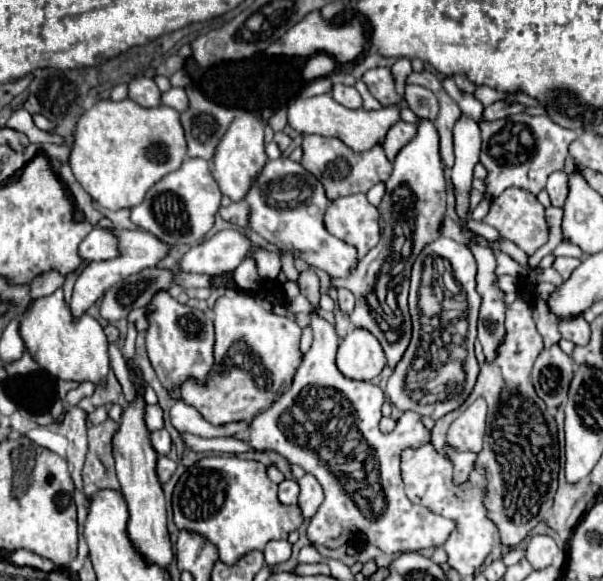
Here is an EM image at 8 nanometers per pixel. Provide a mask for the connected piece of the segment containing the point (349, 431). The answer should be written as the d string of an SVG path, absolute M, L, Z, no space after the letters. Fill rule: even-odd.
M311 313L311 329L313 345L303 357L293 385L273 403L273 407L257 415L253 423L213 427L209 421L201 419L197 409L181 403L179 399L169 411L171 425L177 431L187 431L199 437L243 439L255 449L275 451L289 463L315 475L323 485L325 501L309 521L307 537L311 543L337 549L351 537L365 535L371 545L389 555L441 547L449 537L449 531L453 531L453 521L411 503L405 495L399 471L401 451L429 441L429 431L423 427L421 415L405 411L401 421L397 421L397 427L389 435L383 435L379 431L383 391L369 381L349 379L337 369L335 353L339 339L331 323L321 319L317 313ZM287 437L291 437L293 447L287 447Z

